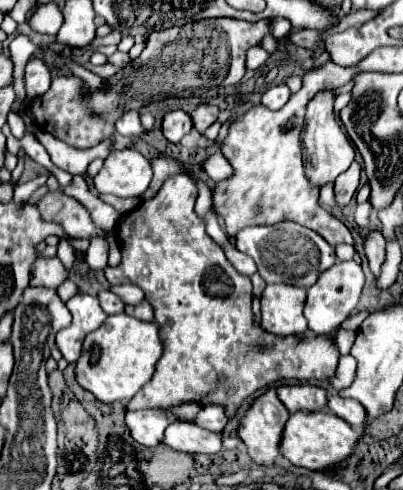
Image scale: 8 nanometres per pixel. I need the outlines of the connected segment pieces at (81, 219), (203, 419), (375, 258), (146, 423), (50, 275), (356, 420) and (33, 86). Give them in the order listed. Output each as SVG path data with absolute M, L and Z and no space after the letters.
M61 190L47 194L39 204L37 210L45 222L57 222L61 224L63 232L75 238L95 238L103 236L105 230L97 228L91 222L89 212L79 204L75 198L65 196Z
M203 406L201 414L197 414L197 418L193 418L191 424L221 434L227 424L227 414L225 410L221 410L221 406Z
M371 230L365 236L365 254L369 260L369 268L375 276L379 276L379 268L385 260L385 238L381 234L381 230Z
M137 410L127 412L125 422L129 426L131 436L143 446L159 446L165 438L165 428L179 418L173 414L165 414L165 410Z
M37 258L33 262L33 278L29 286L45 286L45 288L57 288L61 282L65 282L67 272L59 258Z
M329 396L327 408L337 414L339 418L343 418L349 426L353 426L353 430L361 432L365 428L365 410L359 402L353 400L345 400L341 396Z
M33 58L25 66L25 88L27 88L27 98L33 100L41 94L45 94L51 88L51 68L43 64L43 60Z

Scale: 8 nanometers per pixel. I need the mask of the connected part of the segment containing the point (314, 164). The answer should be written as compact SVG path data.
M321 92L317 98L313 98L307 106L307 116L305 116L305 126L301 130L301 142L303 142L303 166L305 166L305 176L313 186L325 186L335 182L339 174L343 174L351 162L353 162L353 146L347 138L347 134L341 130L335 112L333 112L333 92Z

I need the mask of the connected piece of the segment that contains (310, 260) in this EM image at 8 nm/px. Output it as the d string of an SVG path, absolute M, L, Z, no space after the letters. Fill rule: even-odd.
M291 220L273 226L249 226L237 232L235 248L255 260L257 272L267 284L291 284L305 290L311 288L317 278L337 262L333 246L325 242L321 234Z

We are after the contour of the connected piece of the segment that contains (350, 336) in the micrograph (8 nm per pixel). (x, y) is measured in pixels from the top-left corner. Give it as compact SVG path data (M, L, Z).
M340 328L335 339L335 343L341 355L347 355L354 344L356 333Z

